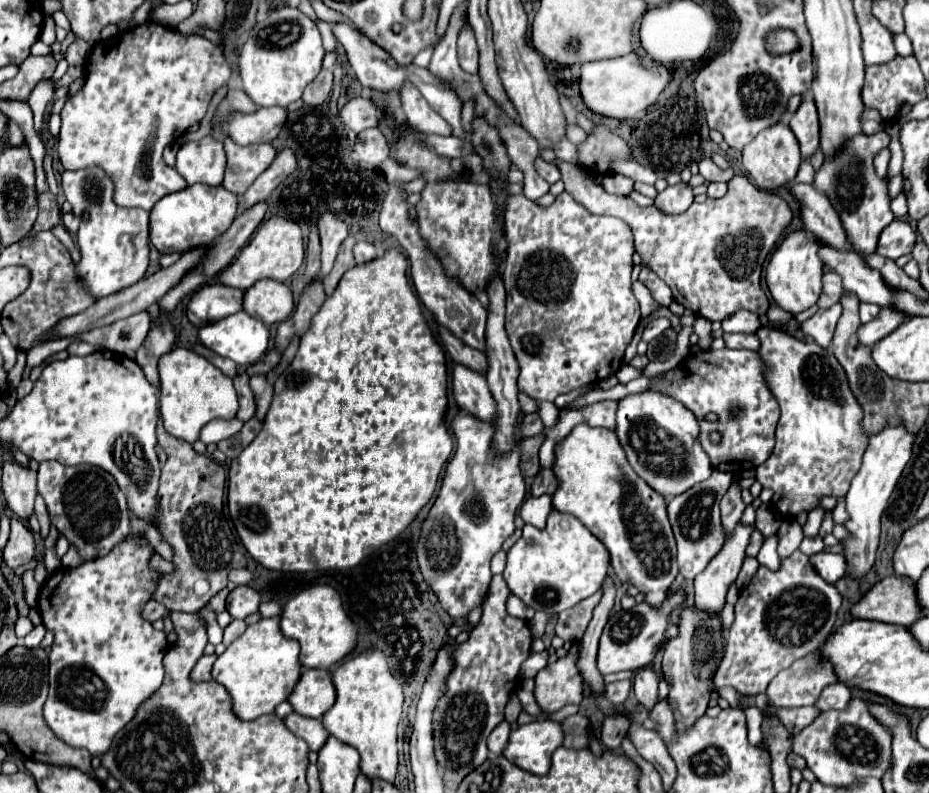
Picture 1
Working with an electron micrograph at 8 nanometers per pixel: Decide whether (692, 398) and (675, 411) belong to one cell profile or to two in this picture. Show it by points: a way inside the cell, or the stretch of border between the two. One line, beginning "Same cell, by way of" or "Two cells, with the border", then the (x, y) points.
Two cells, with the border (658, 390), (683, 403), (684, 407), (696, 416), (699, 428)

